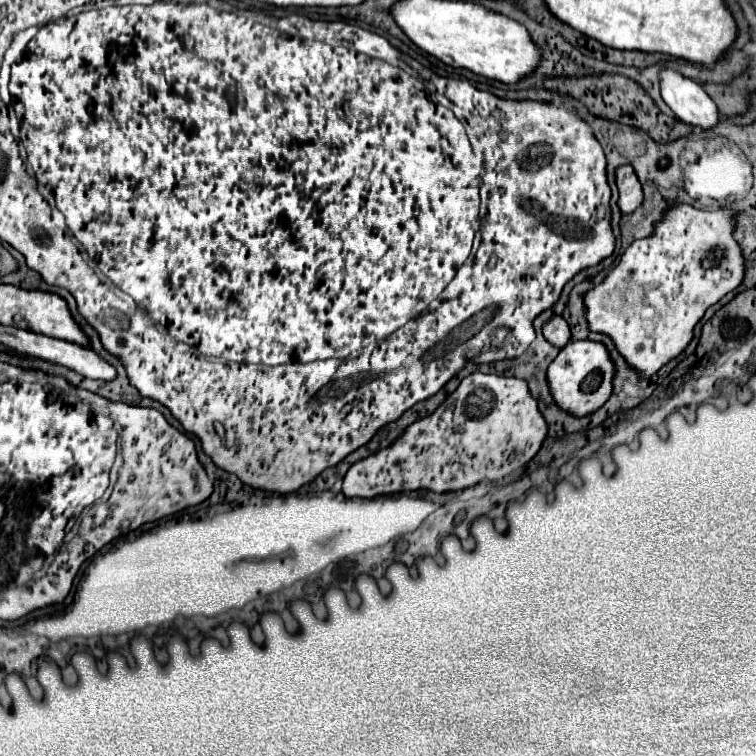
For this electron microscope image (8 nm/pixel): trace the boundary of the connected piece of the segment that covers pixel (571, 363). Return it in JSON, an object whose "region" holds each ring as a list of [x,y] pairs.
{"region":[[[570,341],[548,367],[548,389],[564,413],[572,417],[586,417],[600,409],[612,395],[614,365],[602,343],[596,341]]]}

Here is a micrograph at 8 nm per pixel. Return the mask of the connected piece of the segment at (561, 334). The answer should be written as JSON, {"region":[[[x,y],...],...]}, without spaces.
{"region":[[[552,317],[544,327],[542,327],[542,335],[548,343],[556,345],[556,347],[564,347],[570,341],[570,327],[562,317]]]}

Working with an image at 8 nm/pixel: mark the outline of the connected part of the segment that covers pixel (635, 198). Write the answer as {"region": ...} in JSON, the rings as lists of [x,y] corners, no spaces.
{"region":[[[622,165],[616,169],[616,185],[618,185],[618,207],[622,213],[632,213],[642,205],[642,185],[632,165]]]}

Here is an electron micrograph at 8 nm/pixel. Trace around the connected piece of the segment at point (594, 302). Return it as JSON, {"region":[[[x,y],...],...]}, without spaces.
{"region":[[[676,203],[664,209],[666,215],[652,231],[652,237],[636,239],[622,253],[620,263],[604,277],[600,285],[584,293],[588,329],[608,335],[616,351],[638,373],[640,379],[652,377],[668,361],[676,359],[694,339],[694,327],[704,317],[706,309],[718,303],[726,293],[734,291],[744,281],[744,257],[734,239],[736,215],[732,209],[700,211],[692,205]]]}

